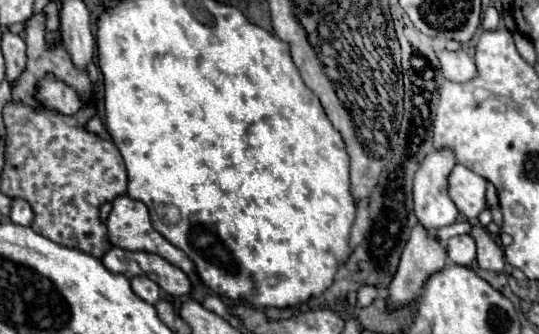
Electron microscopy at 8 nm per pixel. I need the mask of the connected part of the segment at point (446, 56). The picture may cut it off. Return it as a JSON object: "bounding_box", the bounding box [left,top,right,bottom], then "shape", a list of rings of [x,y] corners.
{"bounding_box":[440,50,478,82],"shape":[[[464,50],[458,52],[440,52],[440,66],[444,70],[444,76],[452,82],[468,82],[478,76],[474,58],[470,58]]]}

